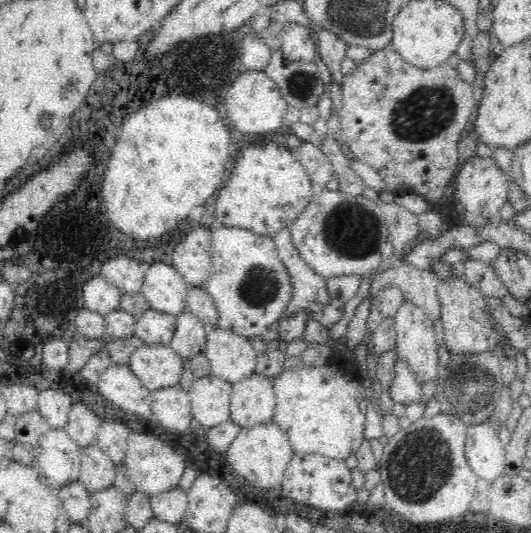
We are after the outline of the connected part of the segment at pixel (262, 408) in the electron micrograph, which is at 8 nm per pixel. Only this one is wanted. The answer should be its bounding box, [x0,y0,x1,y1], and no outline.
[230,370,275,428]

